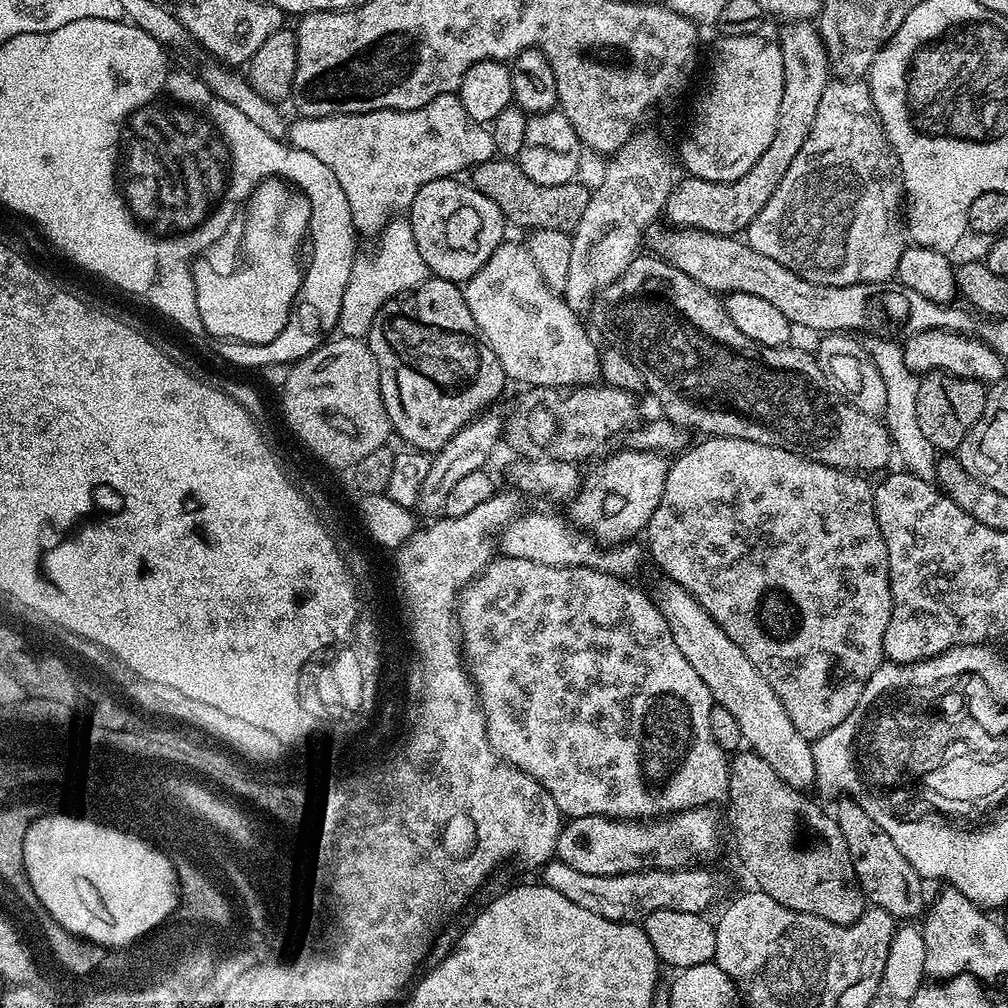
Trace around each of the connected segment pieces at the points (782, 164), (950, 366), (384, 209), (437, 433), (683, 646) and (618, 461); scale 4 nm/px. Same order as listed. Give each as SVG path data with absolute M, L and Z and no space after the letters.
M793 20L785 23L778 37L782 54L782 106L775 113L776 128L772 132L770 146L750 166L750 170L742 178L729 184L719 184L703 180L697 176L685 175L684 180L677 179L672 185L672 193L666 202L663 215L668 216L669 225L681 228L696 228L700 232L713 232L716 236L736 236L743 233L758 218L758 214L770 202L774 190L786 178L786 170L790 170L790 162L798 158L798 150L802 150L802 142L810 134L810 126L814 126L814 114L818 114L818 102L822 102L822 94L826 94L826 86L830 82L828 67L828 51L820 37L819 27L812 20Z
M935 328L934 330L926 330L922 334L908 336L905 341L902 344L905 364L912 373L948 372L951 376L978 380L985 386L991 386L1005 379L1006 361L989 344L985 344L975 335L947 332L941 328Z
M449 94L431 100L426 106L409 112L363 112L353 116L327 116L326 118L296 118L286 128L286 140L293 148L314 154L338 178L342 194L346 194L348 216L361 237L379 237L397 215L399 208L411 209L414 194L426 182L447 180L467 173L476 165L493 159L496 147L492 133L481 121L470 118L462 106L459 95Z
M371 348L372 355L379 362L385 373L392 375L396 383L396 400L400 403L400 412L404 415L404 429L400 436L409 440L413 449L424 454L435 454L446 446L452 436L458 434L465 426L480 416L500 396L500 391L506 385L506 377L502 366L495 354L486 354L488 360L484 360L484 372L480 376L474 376L470 380L470 386L460 386L460 392L456 396L440 396L430 382L424 382L412 368L408 368L404 362L392 362L392 350L390 348Z
M665 583L654 592L654 599L670 626L670 634L674 634L678 650L686 654L686 662L698 670L698 678L706 682L713 701L738 718L747 747L770 762L792 788L807 789L807 784L816 776L813 745L794 730L794 724L762 674L758 674L750 658L746 658L739 646L721 630L720 623L707 612L705 605L699 604L682 585Z
M627 450L609 458L605 464L600 464L592 473L583 477L580 493L567 505L566 516L581 532L588 533L593 540L604 546L627 544L637 539L636 535L643 533L648 527L650 518L661 501L665 490L666 474L670 467L669 459L657 452Z

